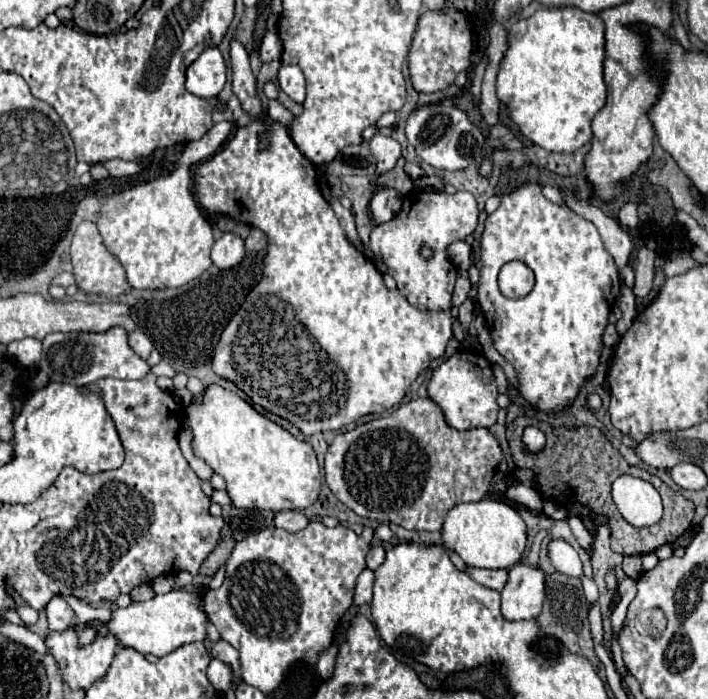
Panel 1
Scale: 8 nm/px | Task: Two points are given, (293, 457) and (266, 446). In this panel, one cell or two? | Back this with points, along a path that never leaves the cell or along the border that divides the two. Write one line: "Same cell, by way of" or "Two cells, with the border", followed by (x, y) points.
Same cell, by way of (284, 466)

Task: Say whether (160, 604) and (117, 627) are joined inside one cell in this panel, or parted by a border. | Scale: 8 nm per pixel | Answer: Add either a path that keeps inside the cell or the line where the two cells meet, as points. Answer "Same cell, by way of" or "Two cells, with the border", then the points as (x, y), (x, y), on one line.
Same cell, by way of (149, 621)

